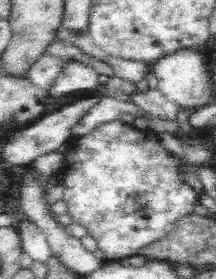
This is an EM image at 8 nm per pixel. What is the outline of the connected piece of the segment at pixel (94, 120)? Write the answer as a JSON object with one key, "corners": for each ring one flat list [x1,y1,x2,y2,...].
{"corners":[[104,96,88,110,72,131,72,138,80,137,92,133,98,125,108,123,108,121,118,121,122,114,130,114,132,116,143,116,145,112,137,105,130,101,118,101,112,97]]}

